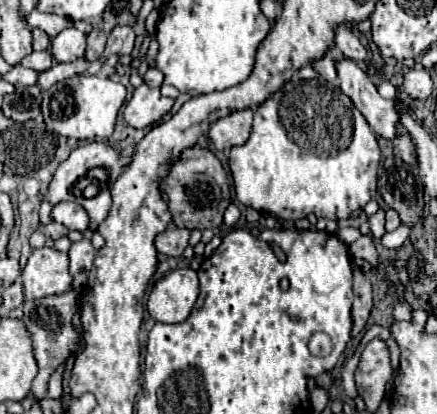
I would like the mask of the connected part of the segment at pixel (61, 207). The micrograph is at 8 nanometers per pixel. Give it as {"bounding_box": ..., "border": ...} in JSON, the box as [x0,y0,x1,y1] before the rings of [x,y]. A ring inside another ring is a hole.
{"bounding_box":[52,202,90,232],"border":[[[74,202],[56,204],[52,208],[52,218],[54,218],[54,222],[60,222],[70,230],[80,230],[80,232],[84,232],[90,224],[86,210],[80,204],[74,204]]]}

